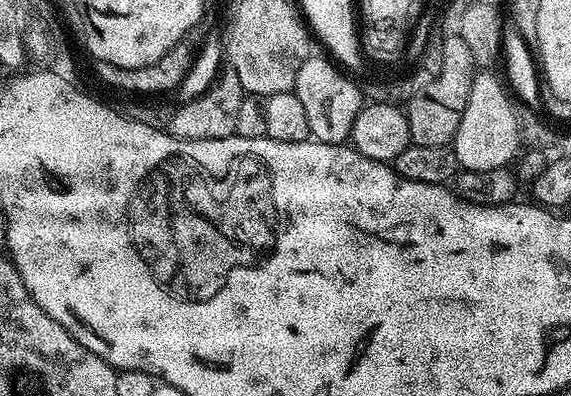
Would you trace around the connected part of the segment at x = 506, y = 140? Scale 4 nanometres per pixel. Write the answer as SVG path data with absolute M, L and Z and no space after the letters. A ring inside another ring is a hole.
M495 73L476 74L469 89L469 101L461 117L461 125L455 134L455 156L460 168L465 171L484 171L514 164L521 151L516 104L511 104L513 99L504 80L491 74Z

